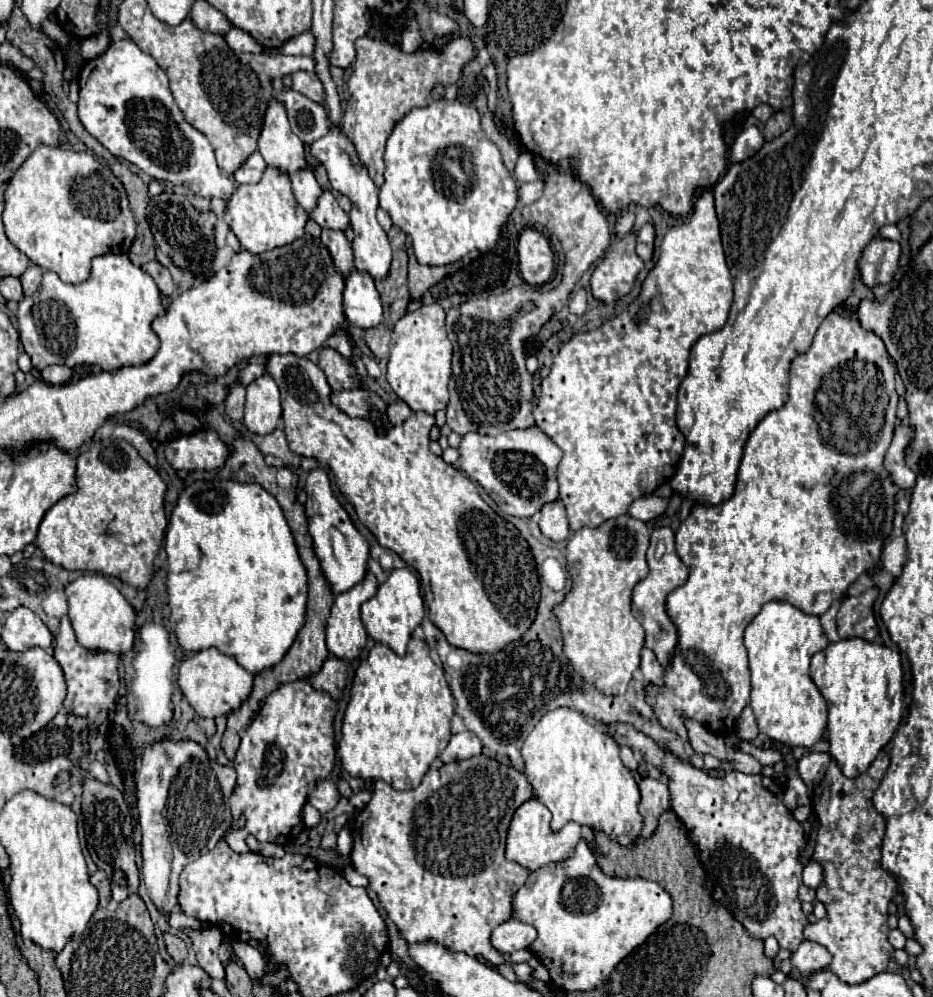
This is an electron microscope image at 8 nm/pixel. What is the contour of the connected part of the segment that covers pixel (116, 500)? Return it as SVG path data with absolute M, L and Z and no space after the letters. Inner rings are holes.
M100 440L82 448L76 480L78 492L64 496L46 512L36 546L56 566L114 576L144 590L152 578L152 564L168 524L164 512L166 482L124 440Z

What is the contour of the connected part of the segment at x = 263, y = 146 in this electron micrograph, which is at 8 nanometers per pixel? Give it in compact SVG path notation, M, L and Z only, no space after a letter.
M272 98L266 106L258 150L268 166L282 172L294 174L306 166L304 142L290 130L286 108L278 98Z

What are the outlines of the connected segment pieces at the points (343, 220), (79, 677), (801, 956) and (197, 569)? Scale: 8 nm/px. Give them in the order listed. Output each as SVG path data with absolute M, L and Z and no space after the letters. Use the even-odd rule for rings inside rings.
M324 190L320 194L310 218L316 220L322 228L334 228L334 230L346 230L346 226L350 224L348 214L338 206L330 190Z
M68 616L60 618L60 632L56 636L56 646L54 646L54 658L64 670L66 684L68 684L68 696L64 700L64 708L70 714L84 716L88 718L94 726L100 726L108 712L114 710L116 696L118 696L118 656L112 652L98 652L98 650L86 650L78 644L72 624Z
M804 940L792 954L792 964L794 968L798 968L802 976L824 970L828 968L830 962L832 962L832 954L828 954L828 950L818 942L810 942L810 940Z
M198 480L194 484L190 484L180 494L178 504L170 516L170 524L168 524L168 532L166 532L166 554L168 554L168 606L172 610L170 622L172 622L172 630L176 634L176 640L186 656L196 654L196 650L218 648L222 654L232 656L250 674L258 674L260 670L266 670L268 666L276 666L276 662L280 662L280 658L284 658L284 654L290 650L292 642L296 640L300 626L304 624L306 574L304 574L304 566L298 558L294 536L286 524L286 518L278 506L276 498L272 498L258 484L240 484L240 482L232 482L232 480L222 480L222 482Z

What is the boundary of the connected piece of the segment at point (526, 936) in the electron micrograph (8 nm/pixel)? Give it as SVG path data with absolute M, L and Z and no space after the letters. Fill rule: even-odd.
M516 918L506 920L492 932L492 946L502 954L512 954L516 950L528 948L536 938L536 930L528 924L522 924Z

